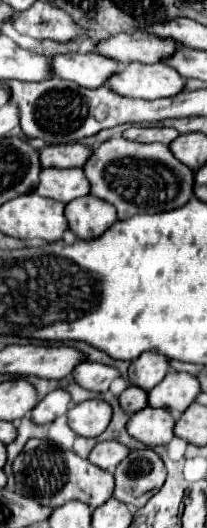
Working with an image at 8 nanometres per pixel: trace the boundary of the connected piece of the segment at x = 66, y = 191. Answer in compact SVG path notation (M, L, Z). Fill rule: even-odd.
M42 169L40 183L34 189L40 197L68 203L90 193L82 169Z

